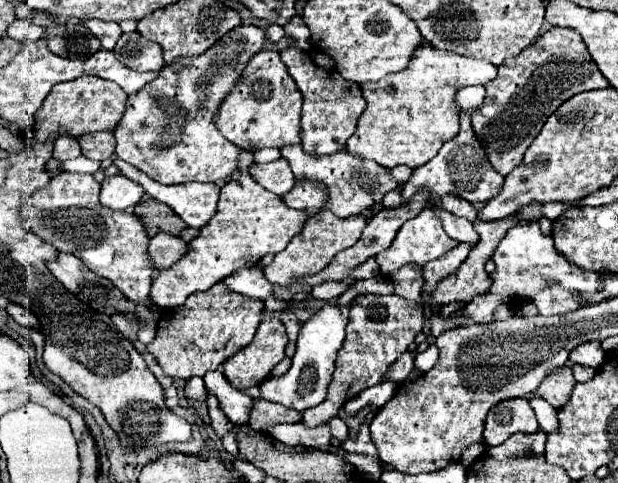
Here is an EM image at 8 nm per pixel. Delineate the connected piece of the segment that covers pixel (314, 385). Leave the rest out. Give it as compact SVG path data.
M327 304L311 320L307 320L301 326L301 334L297 340L297 352L293 356L291 368L281 376L271 376L269 380L263 380L259 384L261 398L269 402L279 402L285 408L293 408L299 412L321 404L327 396L327 388L331 384L333 370L335 370L335 358L343 344L347 314L349 314L349 304L347 306Z

